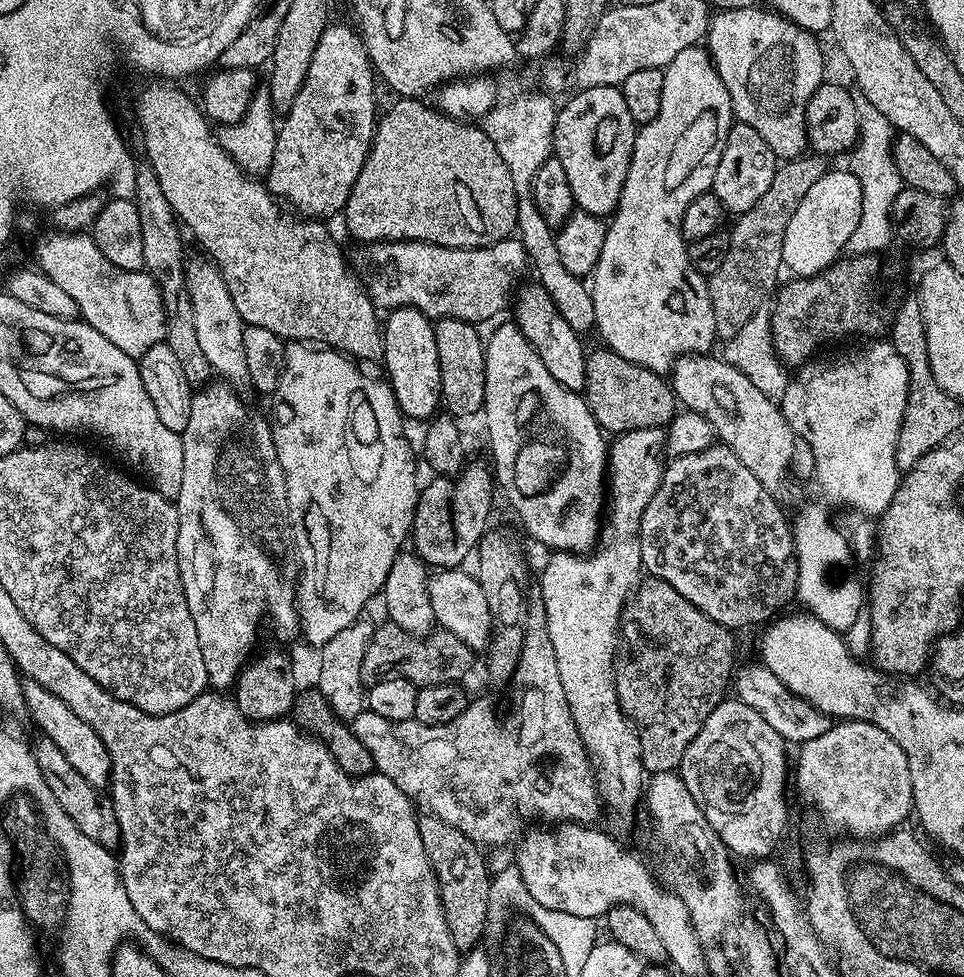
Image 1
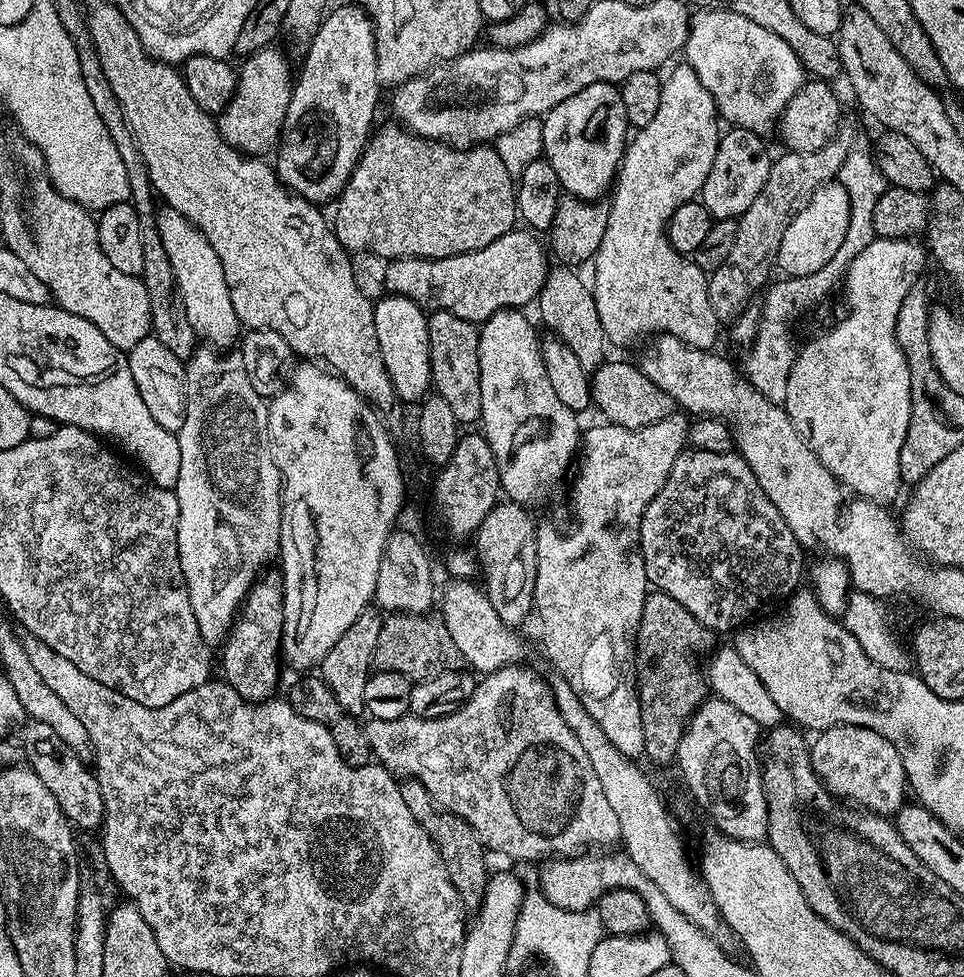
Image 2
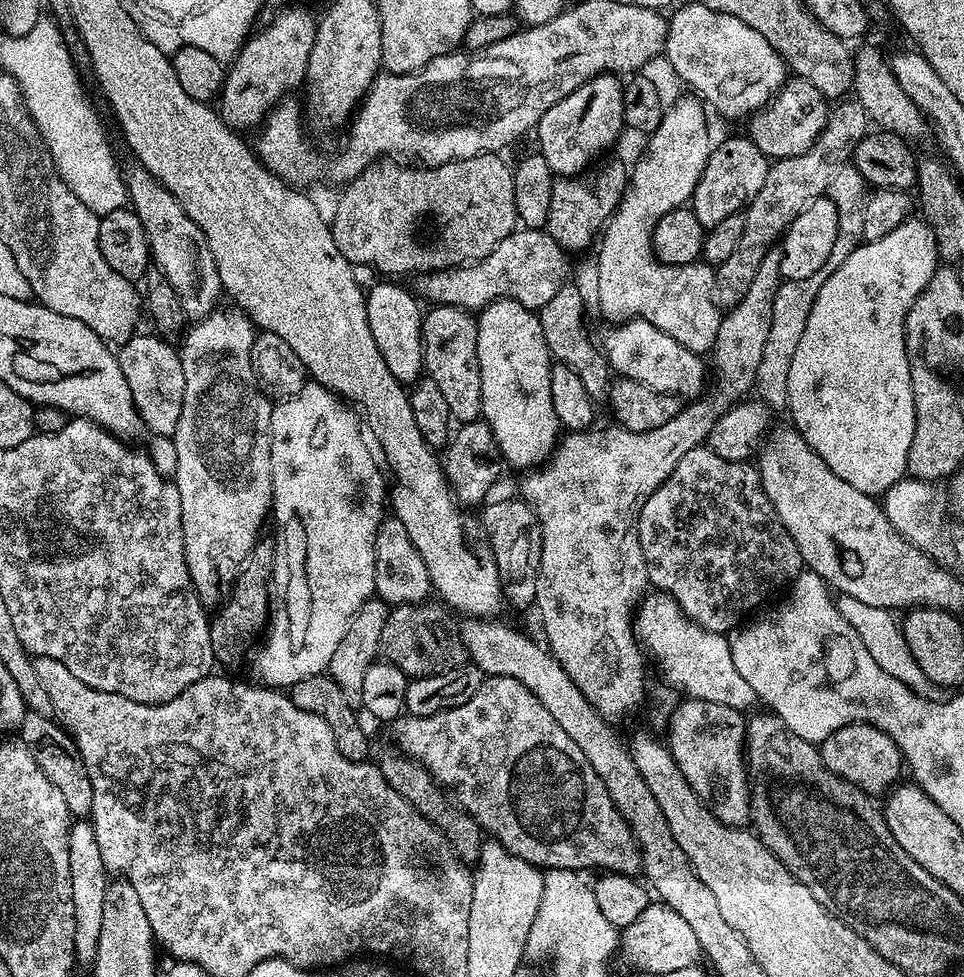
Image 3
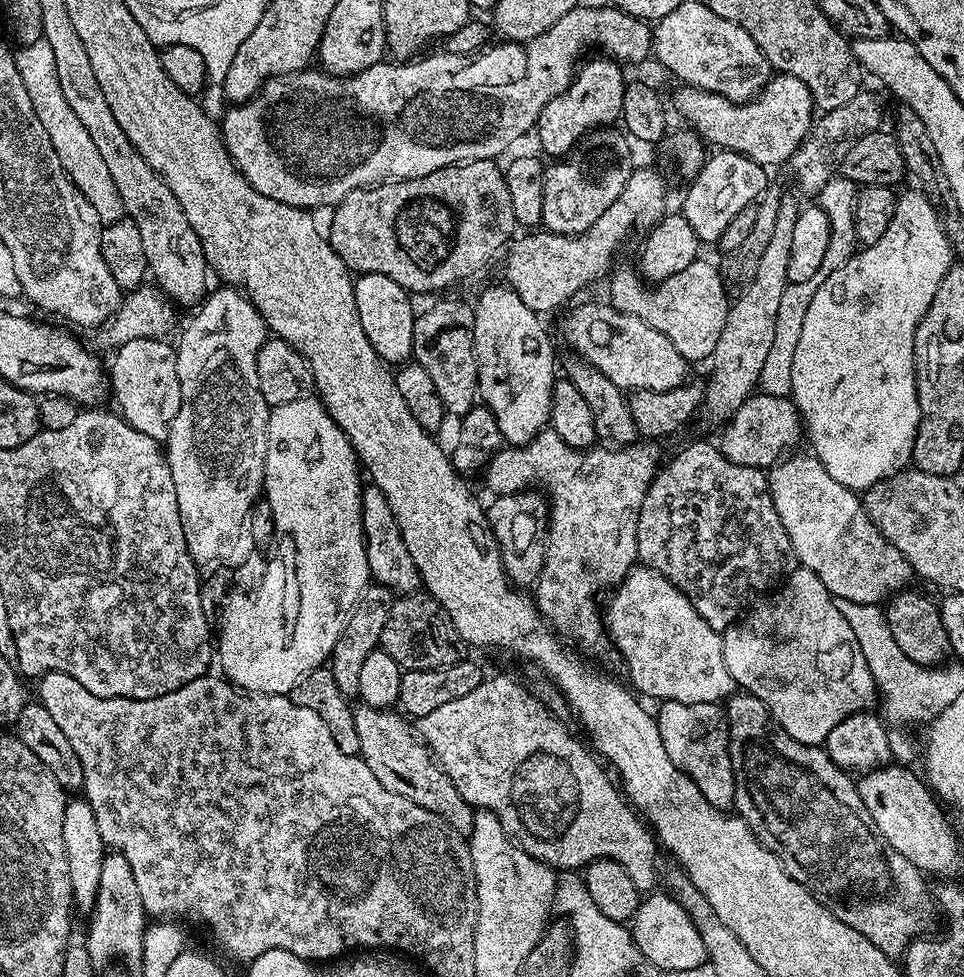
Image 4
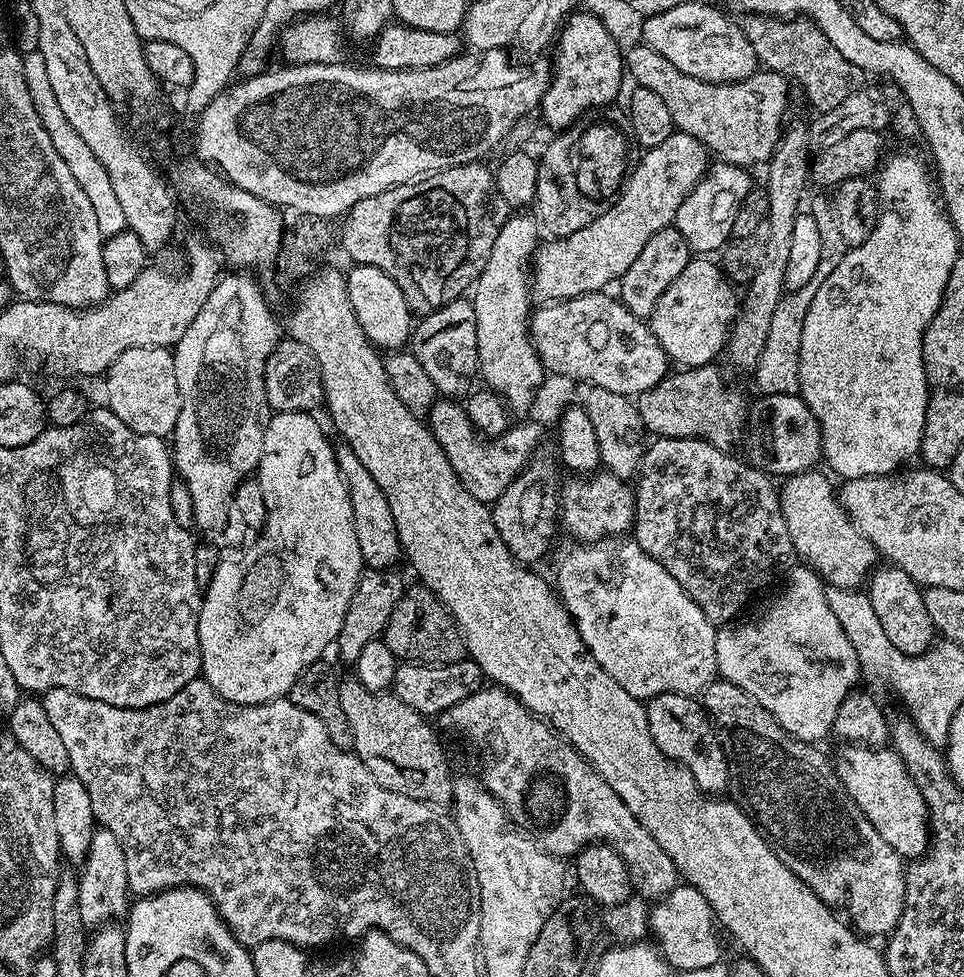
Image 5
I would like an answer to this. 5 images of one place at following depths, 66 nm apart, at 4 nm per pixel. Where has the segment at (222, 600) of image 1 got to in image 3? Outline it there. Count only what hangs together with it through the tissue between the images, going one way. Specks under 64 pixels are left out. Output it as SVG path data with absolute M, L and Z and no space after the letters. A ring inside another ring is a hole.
M235 306L217 307L215 312L205 316L204 319L195 321L187 329L188 337L184 340L184 345L179 345L178 351L182 362L182 378L184 379L184 401L182 402L182 414L178 418L176 427L175 441L178 450L178 466L174 483L178 494L182 498L182 538L184 539L184 557L186 566L190 570L192 585L196 587L197 594L200 595L200 602L205 606L214 606L221 603L220 587L223 584L231 585L238 576L238 569L245 563L252 552L257 540L265 531L264 523L269 523L272 511L272 467L270 466L270 418L272 417L273 405L270 403L264 391L256 384L254 370L250 362L250 350L254 346L254 338L257 334L257 327L252 319L245 312L241 312Z

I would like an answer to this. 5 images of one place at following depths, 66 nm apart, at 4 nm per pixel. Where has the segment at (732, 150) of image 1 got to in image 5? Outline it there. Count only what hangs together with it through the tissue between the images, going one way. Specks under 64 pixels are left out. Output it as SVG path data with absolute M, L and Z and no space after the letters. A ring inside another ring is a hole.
M713 163L698 182L698 186L690 192L686 202L678 206L674 227L682 234L682 238L686 238L693 253L719 253L732 240L734 217L737 216L746 194L750 194L754 187L754 181L748 174L748 168L740 168L736 164Z

